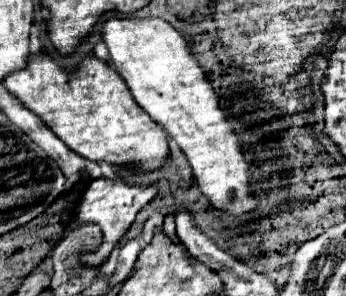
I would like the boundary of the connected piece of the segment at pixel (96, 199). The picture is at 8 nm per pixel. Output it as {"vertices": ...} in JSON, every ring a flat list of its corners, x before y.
{"vertices":[[114,177,114,179,94,179,86,193,84,193,84,199,78,207,78,215,76,215,76,221,72,223,74,227,76,225,82,225,82,223,98,223,102,227,102,235,104,235,104,241,102,241,102,247,98,249,98,253,88,253,84,255,80,261,84,265,100,265,102,261,108,259,110,251,114,249,114,245,118,243,118,239,128,231,128,227,132,225,136,213,150,201,154,199,154,195,158,193,158,185,146,185,146,187,138,187,138,185,130,185,126,183,122,177]]}

